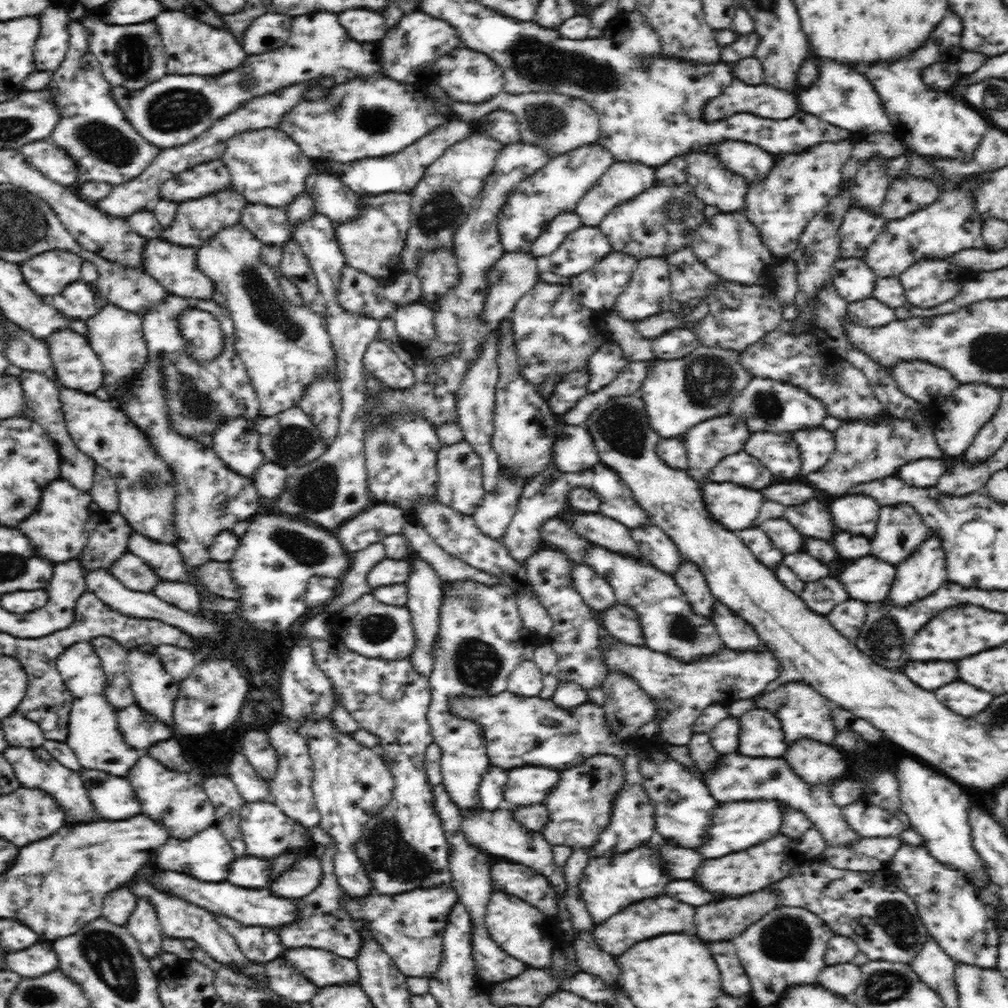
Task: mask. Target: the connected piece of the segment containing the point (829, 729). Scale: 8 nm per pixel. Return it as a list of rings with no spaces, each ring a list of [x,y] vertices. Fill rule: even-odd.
[[[788,682],[776,690],[760,692],[751,700],[754,709],[768,709],[779,718],[787,747],[802,739],[810,739],[818,743],[835,746],[833,741],[841,731],[835,727],[828,710],[828,700],[824,695],[812,689],[812,686],[798,682]]]

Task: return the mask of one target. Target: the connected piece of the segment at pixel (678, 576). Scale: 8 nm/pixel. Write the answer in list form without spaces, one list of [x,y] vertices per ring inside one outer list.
[[[684,561],[674,574],[675,582],[684,592],[692,611],[706,617],[708,620],[713,618],[713,606],[716,600],[712,597],[707,581],[702,575],[702,571],[694,563]]]

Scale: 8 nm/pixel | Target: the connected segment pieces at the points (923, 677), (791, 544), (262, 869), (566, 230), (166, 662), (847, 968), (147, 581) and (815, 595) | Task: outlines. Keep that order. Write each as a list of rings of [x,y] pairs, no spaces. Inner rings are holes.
[[[910,661],[901,671],[924,690],[936,690],[948,682],[954,682],[958,676],[956,662]]]
[[[782,518],[768,519],[762,524],[761,530],[782,555],[801,552],[806,540],[799,532],[796,532],[794,526],[790,526]]]
[[[250,854],[237,857],[232,863],[228,882],[246,889],[264,888],[270,882],[272,862],[273,859],[252,857]]]
[[[563,212],[548,223],[548,226],[539,234],[539,237],[532,242],[531,249],[528,250],[533,256],[546,256],[551,254],[563,244],[564,238],[582,226],[582,221],[578,213]]]
[[[160,645],[155,647],[160,663],[173,679],[180,681],[186,678],[198,664],[194,649],[180,648],[172,645]]]
[[[853,963],[838,964],[838,966],[825,966],[817,977],[817,984],[828,990],[836,990],[836,994],[852,994],[860,984],[860,967]]]
[[[125,553],[119,560],[116,560],[109,570],[120,583],[132,591],[151,593],[161,580],[152,571],[152,567],[130,553]]]
[[[822,578],[817,582],[806,582],[801,600],[810,610],[827,615],[837,604],[850,599],[844,585],[836,578]]]

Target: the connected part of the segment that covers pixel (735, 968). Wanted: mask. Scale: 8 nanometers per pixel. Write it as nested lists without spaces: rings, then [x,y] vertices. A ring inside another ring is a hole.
[[[710,942],[712,946],[712,956],[720,968],[722,974],[722,988],[730,996],[746,996],[752,993],[750,978],[746,976],[738,956],[736,956],[736,946],[732,942]]]

